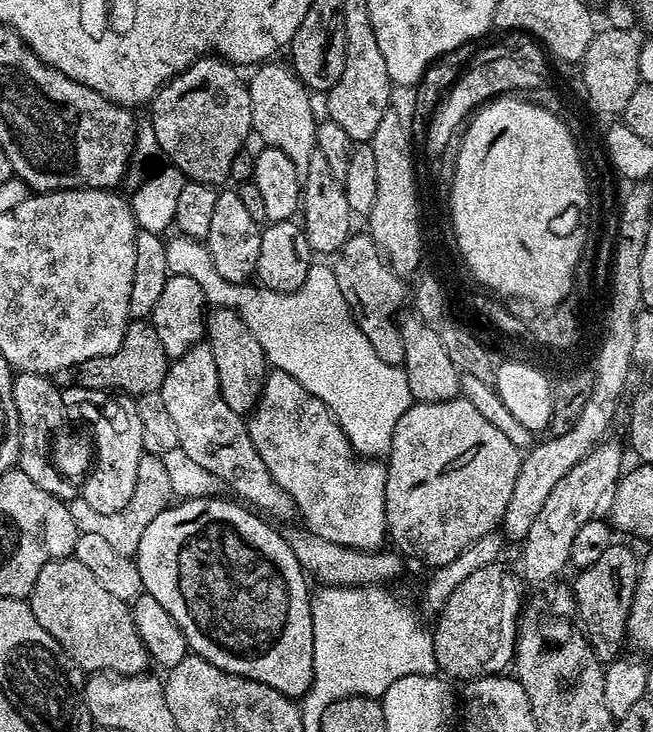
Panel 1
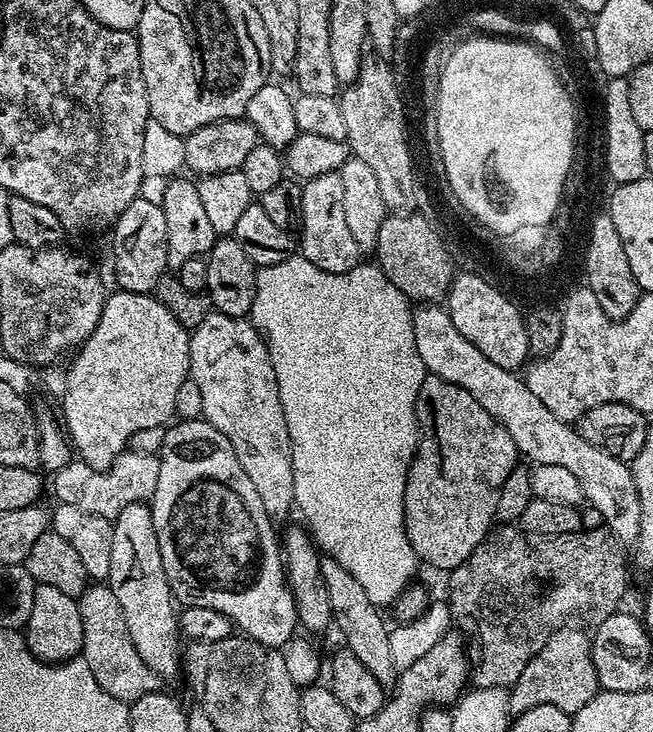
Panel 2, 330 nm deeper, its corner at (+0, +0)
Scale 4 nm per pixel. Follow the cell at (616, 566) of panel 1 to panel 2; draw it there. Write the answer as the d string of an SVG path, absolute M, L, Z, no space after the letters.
M565 626L550 634L550 638L546 638L546 646L542 646L542 650L538 650L538 654L534 654L530 662L526 662L522 674L518 674L518 678L510 685L509 713L519 714L534 710L534 706L558 706L558 710L575 714L601 691L594 670L589 633L572 627Z

